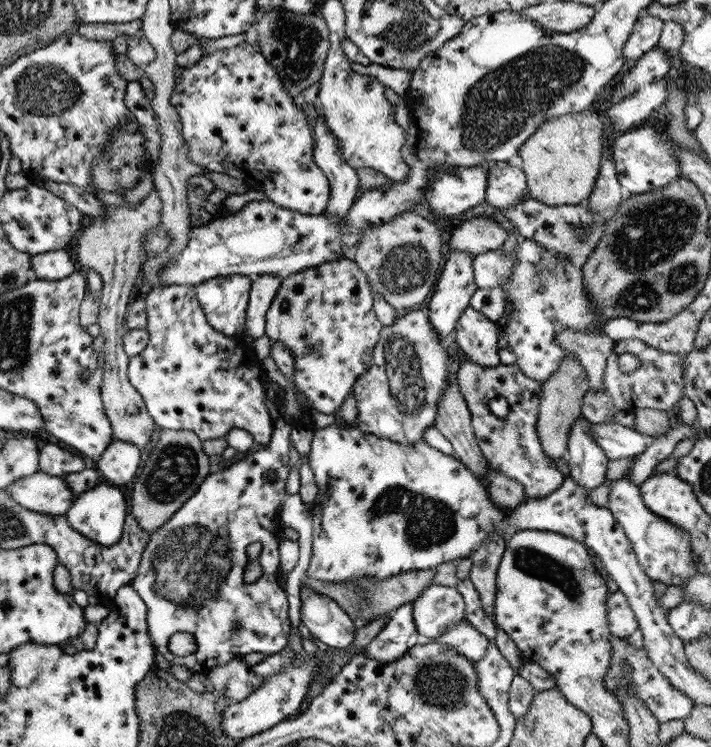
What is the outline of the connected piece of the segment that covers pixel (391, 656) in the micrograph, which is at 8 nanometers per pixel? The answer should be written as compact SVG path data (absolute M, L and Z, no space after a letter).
M408 602L391 612L391 620L363 651L382 664L390 664L422 640L414 624L414 602Z

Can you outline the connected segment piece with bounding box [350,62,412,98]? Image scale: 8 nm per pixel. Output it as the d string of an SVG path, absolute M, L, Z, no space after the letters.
M351 62L350 66L352 70L359 74L376 77L384 86L392 88L401 98L406 93L406 89L408 89L412 80L411 71L402 68L382 66L376 63L364 66L357 62Z

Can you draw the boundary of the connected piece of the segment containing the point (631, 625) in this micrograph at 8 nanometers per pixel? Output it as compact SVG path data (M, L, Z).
M620 589L609 592L606 597L606 616L608 616L608 630L612 635L628 638L634 630L638 629L638 620L628 604L628 598Z

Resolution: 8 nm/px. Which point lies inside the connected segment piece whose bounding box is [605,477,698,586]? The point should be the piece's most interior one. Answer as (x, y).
(663, 550)

